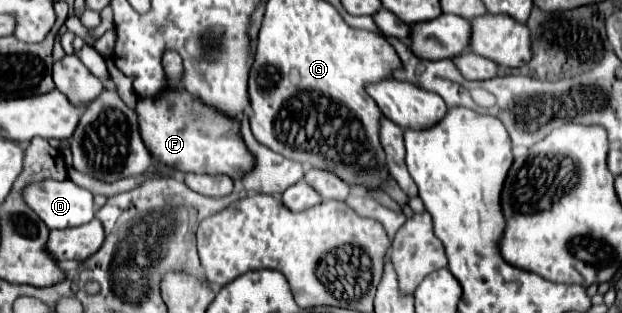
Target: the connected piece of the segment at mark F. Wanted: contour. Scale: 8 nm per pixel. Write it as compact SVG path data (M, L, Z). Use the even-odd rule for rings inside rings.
M165 51L163 67L167 75L167 89L159 97L139 99L135 107L139 115L139 129L149 153L163 165L181 173L227 175L233 181L249 173L255 167L255 159L241 137L239 119L223 115L211 105L205 105L197 95L185 91L181 57L175 51Z

